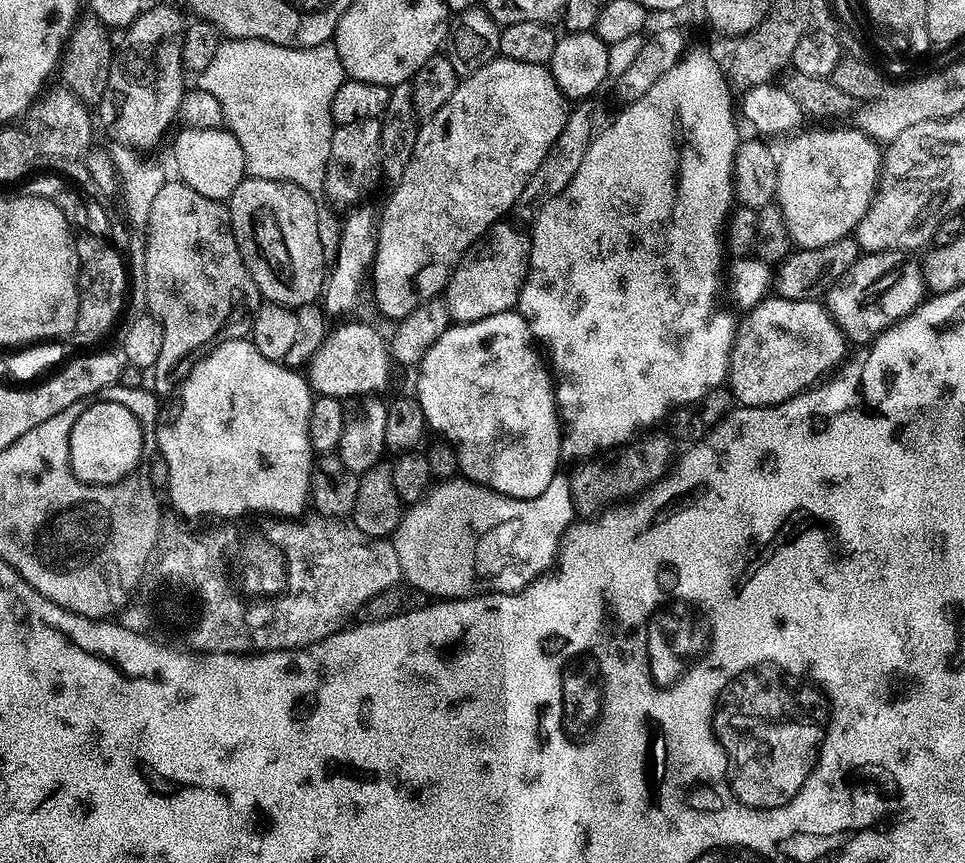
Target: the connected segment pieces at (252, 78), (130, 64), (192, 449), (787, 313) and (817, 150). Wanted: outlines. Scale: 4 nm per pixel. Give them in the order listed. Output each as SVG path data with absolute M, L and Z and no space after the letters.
M228 38L221 43L218 54L214 54L213 60L210 61L210 66L206 66L206 70L202 70L198 74L198 80L200 80L198 88L209 94L214 94L215 98L218 98L218 102L221 103L224 124L228 131L234 134L234 138L238 138L238 142L242 146L246 172L249 177L257 176L267 180L281 180L309 190L320 190L324 186L326 166L330 158L330 142L332 141L334 127L332 122L334 94L338 94L338 86L342 86L345 79L344 67L338 58L335 43L319 44L313 48L291 48L290 46L278 46L274 42L266 42L265 40L234 40Z
M156 4L145 7L140 17L128 28L123 29L124 36L115 45L110 62L110 78L108 90L103 100L98 105L102 119L108 123L112 131L112 140L117 144L125 144L137 150L152 148L164 136L164 131L172 124L172 119L177 119L179 104L186 93L184 79L186 73L182 62L182 38L186 20L180 17L176 8L168 4Z
M221 339L211 351L204 354L209 354L209 356L201 355L187 369L186 375L178 388L180 405L176 408L176 417L173 420L161 419L155 425L156 448L160 451L157 453L159 459L166 462L166 470L168 471L168 486L166 489L168 500L184 516L200 516L203 512L213 512L216 516L240 518L236 516L244 516L247 512L272 512L268 514L275 514L280 518L299 517L303 513L300 511L304 507L307 509L310 504L308 491L310 490L310 474L312 473L312 465L314 463L314 453L312 451L312 443L308 437L308 423L310 422L310 410L312 409L314 393L307 379L297 369L287 367L283 363L270 358L262 358L262 354L258 354L258 350L252 344L251 339L223 340Z
M773 295L765 298L761 304L747 309L745 316L748 317L741 319L736 329L736 343L732 346L726 381L730 395L737 405L745 408L772 408L821 383L829 375L828 368L839 369L845 359L844 331L836 325L827 307L819 299L787 300Z
M855 126L820 128L817 132L803 132L793 135L789 139L793 140L784 149L779 149L776 161L778 182L775 203L797 249L830 246L830 242L838 242L855 233L858 222L862 222L866 210L876 197L876 185L880 182L882 163L881 145Z

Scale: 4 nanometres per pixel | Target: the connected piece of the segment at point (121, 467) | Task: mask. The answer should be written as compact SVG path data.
M105 400L89 403L75 422L68 443L73 474L87 484L116 484L136 470L144 446L143 432L143 425L126 406Z

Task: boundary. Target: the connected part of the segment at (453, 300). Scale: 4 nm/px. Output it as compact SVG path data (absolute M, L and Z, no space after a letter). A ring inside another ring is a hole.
M497 222L460 257L452 269L446 289L446 303L453 321L457 324L478 322L494 314L511 312L519 305L520 288L528 270L530 236L519 232L508 222Z

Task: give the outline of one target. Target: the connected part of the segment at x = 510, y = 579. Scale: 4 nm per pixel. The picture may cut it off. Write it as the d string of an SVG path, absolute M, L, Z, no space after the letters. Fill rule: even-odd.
M558 474L554 477L550 486L546 486L546 490L542 490L542 494L538 494L538 498L526 498L525 500L503 496L493 488L483 488L482 485L476 484L472 480L463 478L441 480L433 483L428 495L417 500L401 515L398 526L390 537L390 543L394 546L394 554L398 554L401 577L416 591L423 592L425 597L460 600L463 596L482 596L485 592L521 592L536 577L545 575L556 563L556 554L560 551L560 542L564 538L564 533L572 527L577 519L576 512L578 513L578 505L572 498L572 485L569 477L564 476L564 474Z

